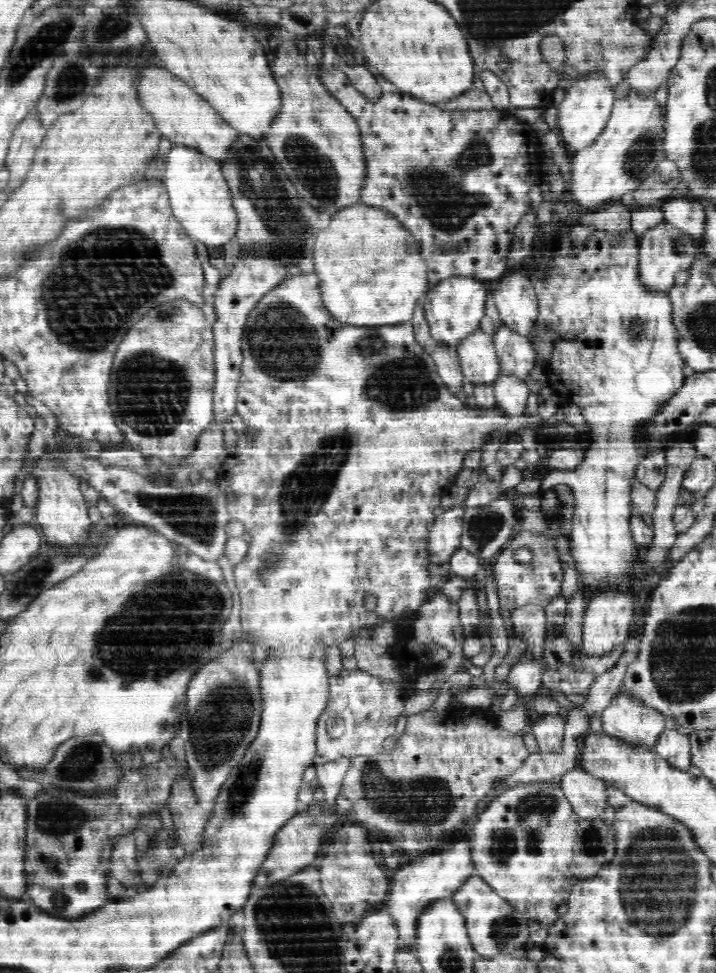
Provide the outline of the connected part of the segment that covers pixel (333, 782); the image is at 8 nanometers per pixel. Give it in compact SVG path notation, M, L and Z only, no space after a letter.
M342 757L326 764L316 764L316 780L325 792L325 804L330 809L336 808L336 798L343 784L351 757Z

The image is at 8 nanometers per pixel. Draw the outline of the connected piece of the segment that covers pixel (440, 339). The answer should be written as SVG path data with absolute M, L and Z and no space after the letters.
M468 278L441 280L436 286L428 287L423 306L433 343L458 347L462 339L466 339L480 329L480 320L485 315L488 293L482 282Z

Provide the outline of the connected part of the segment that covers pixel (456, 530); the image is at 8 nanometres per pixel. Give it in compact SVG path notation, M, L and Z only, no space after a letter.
M464 504L449 507L431 525L426 544L427 552L432 554L430 563L442 564L450 560L461 547L465 507Z

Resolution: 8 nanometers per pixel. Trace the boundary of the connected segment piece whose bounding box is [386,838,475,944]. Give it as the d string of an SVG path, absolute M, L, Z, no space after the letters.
M468 838L458 840L450 850L444 850L440 854L428 854L420 862L400 868L396 872L396 876L392 878L390 902L386 906L388 906L388 912L392 914L392 918L396 920L402 944L414 944L418 916L428 908L430 902L436 902L440 898L450 898L458 890L458 884L462 885L462 880L468 880L470 876L475 875L474 864L470 860L471 852L468 840Z

